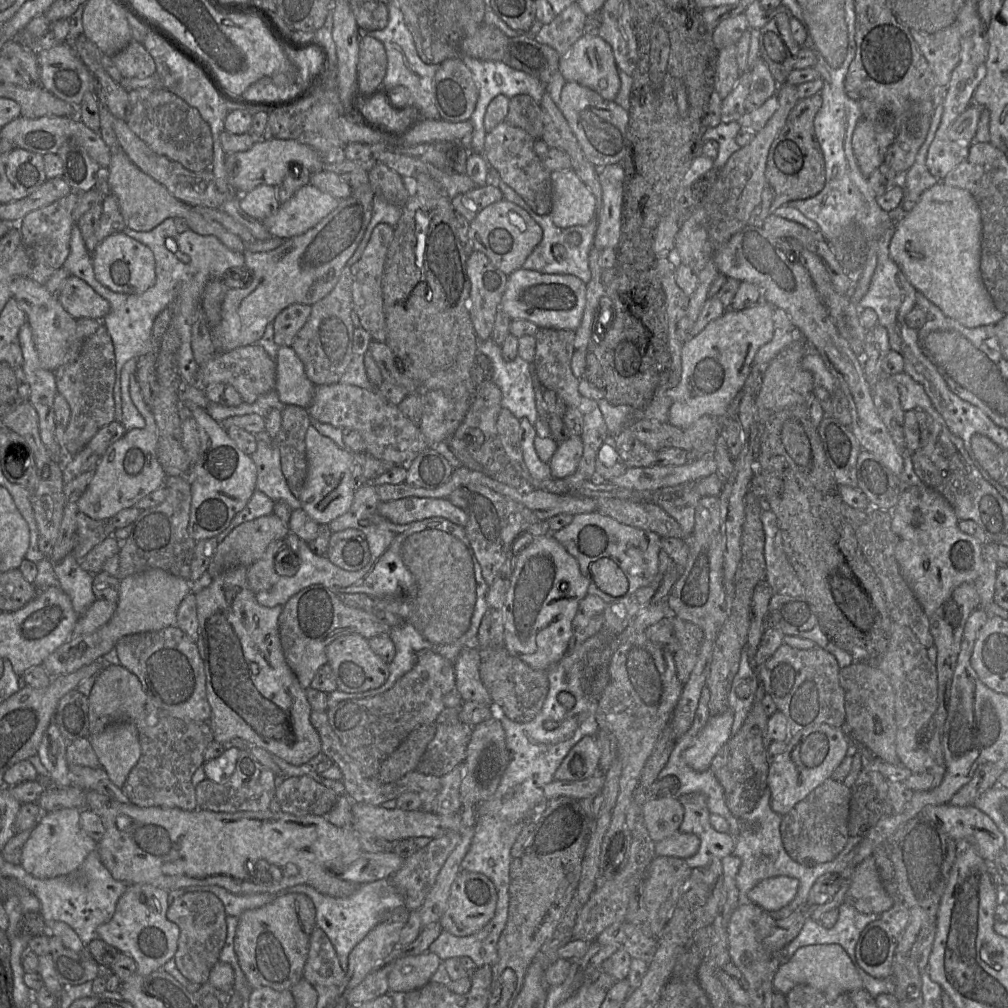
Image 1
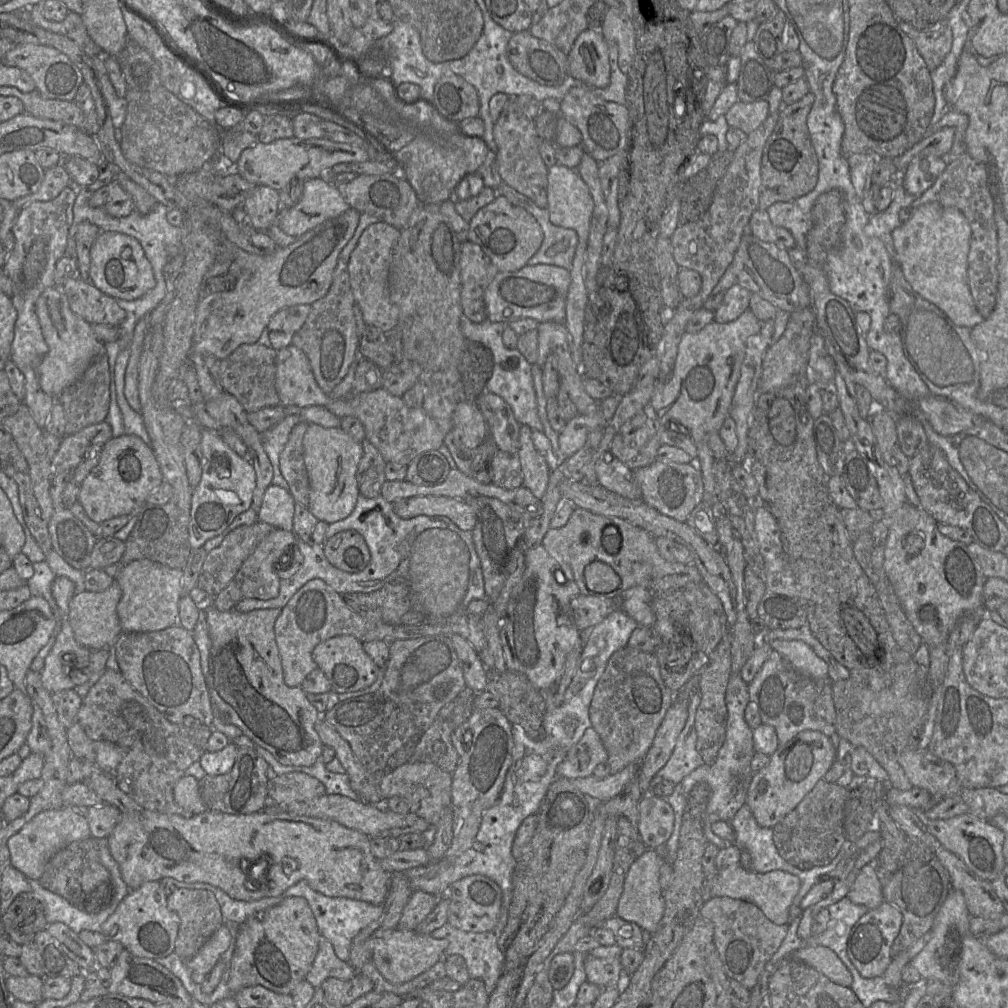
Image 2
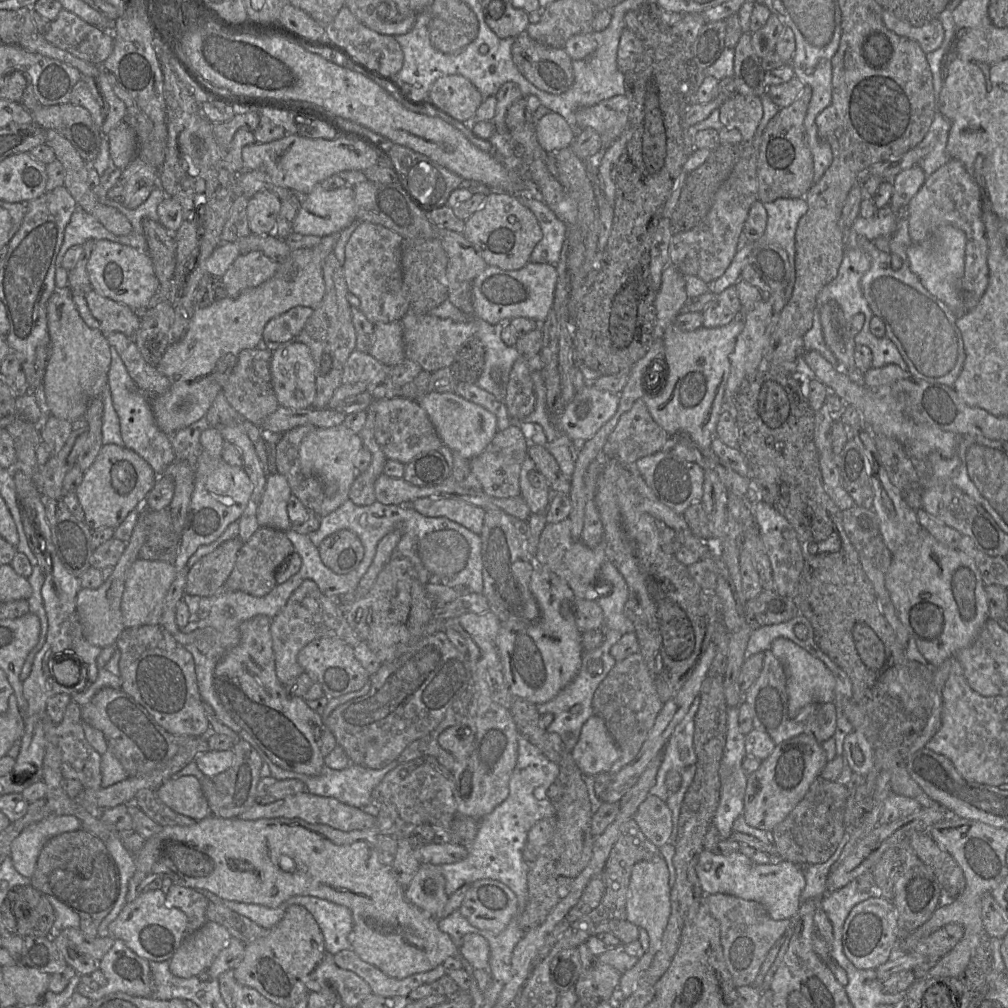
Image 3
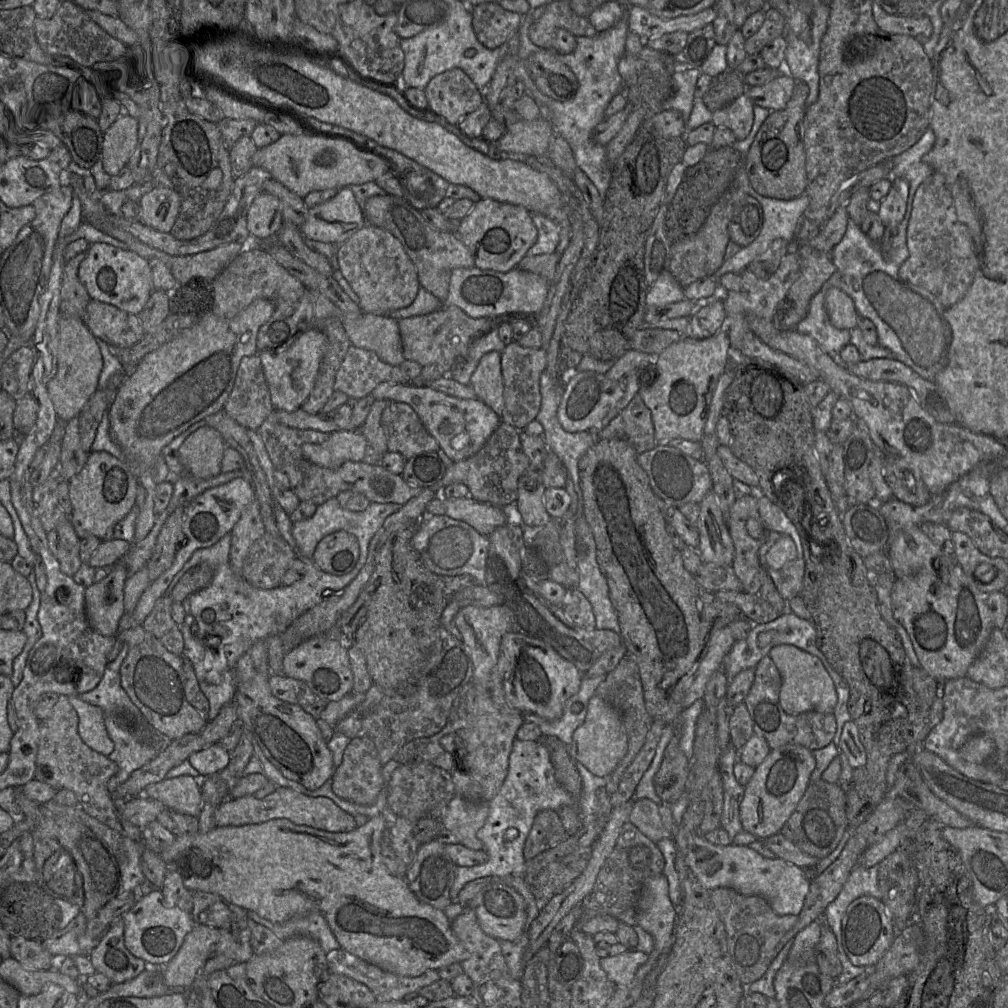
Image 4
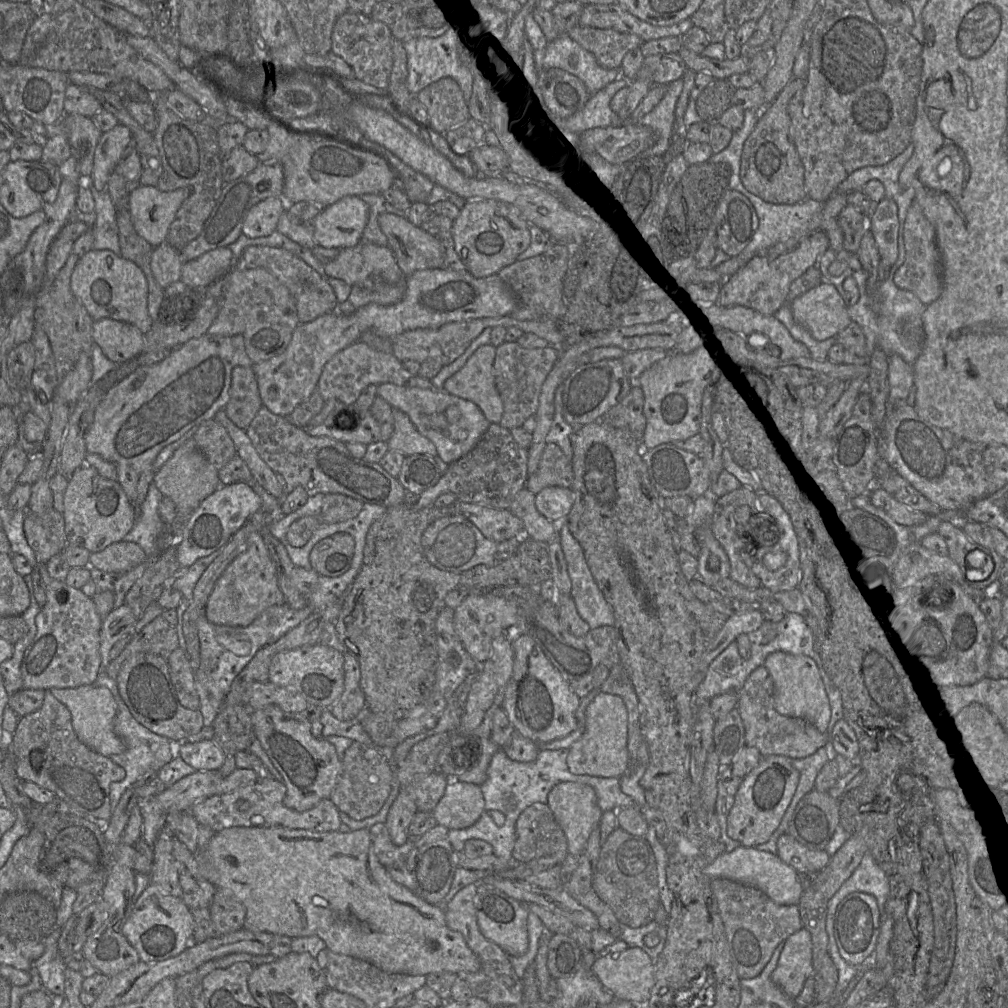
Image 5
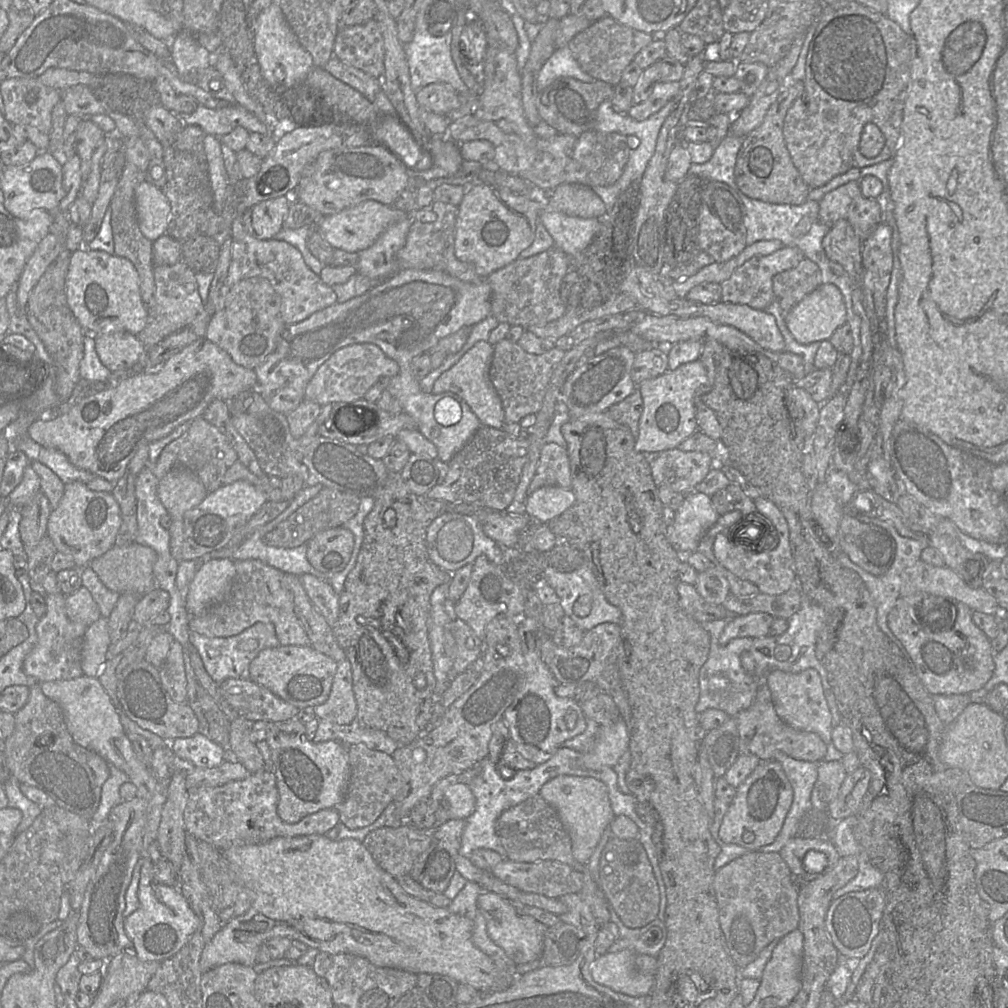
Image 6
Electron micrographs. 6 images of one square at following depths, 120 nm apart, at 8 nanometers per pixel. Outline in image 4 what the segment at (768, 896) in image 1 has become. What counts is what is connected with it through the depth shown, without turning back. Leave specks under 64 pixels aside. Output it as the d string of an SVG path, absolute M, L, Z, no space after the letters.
M663 803L659 805L659 814L662 823L669 833L669 837L675 843L677 851L680 852L687 865L693 872L700 884L709 891L715 888L728 887L732 888L743 895L757 895L764 898L772 910L778 915L799 915L804 905L805 897L809 891L810 881L807 880L803 873L803 868L790 864L783 859L766 858L755 850L746 845L731 844L728 846L714 845L707 841L704 836L699 833L689 833L677 825L672 817L670 804Z

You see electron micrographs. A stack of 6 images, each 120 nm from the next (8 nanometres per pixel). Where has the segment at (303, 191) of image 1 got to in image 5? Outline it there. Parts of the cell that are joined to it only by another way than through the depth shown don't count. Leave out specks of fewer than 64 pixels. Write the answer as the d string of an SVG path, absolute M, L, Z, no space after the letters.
M349 195L324 208L314 218L314 239L325 248L350 248L362 241L363 232L369 219L369 205L360 197Z

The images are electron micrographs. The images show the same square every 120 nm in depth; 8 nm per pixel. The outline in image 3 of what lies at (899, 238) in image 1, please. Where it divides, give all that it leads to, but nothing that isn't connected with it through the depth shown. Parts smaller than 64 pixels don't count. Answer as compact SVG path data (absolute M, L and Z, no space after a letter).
M952 225L938 227L927 239L911 243L907 249L910 270L921 284L935 297L944 302L956 317L963 316L965 308L961 296L961 280L965 268L965 233Z

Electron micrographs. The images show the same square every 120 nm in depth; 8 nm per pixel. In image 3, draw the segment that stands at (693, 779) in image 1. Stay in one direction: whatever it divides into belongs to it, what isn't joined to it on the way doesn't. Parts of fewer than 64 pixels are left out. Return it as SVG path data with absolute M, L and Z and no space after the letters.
M699 696L693 701L687 714L675 726L662 755L662 763L657 772L655 784L649 794L666 801L669 797L665 787L665 777L670 770L682 772L696 763L696 754L693 747L694 717L700 704Z

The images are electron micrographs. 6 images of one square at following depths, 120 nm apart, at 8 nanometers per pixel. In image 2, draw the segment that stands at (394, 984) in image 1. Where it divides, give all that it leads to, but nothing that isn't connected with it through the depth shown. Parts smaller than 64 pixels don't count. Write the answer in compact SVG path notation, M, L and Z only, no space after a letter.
M397 927L373 938L371 961L387 981L403 984L433 967L442 959L448 944L447 939L436 939L416 930L403 930Z

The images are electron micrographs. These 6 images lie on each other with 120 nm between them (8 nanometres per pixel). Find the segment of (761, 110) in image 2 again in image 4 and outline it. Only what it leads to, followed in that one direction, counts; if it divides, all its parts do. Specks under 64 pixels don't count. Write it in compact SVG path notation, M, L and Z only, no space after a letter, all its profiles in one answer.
M745 93L727 106L713 112L711 123L715 127L727 127L737 140L746 138L754 120L754 103Z

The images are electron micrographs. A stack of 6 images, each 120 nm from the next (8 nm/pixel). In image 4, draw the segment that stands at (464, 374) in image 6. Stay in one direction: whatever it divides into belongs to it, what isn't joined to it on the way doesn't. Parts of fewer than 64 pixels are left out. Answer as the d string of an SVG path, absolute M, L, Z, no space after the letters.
M490 351L482 356L469 385L475 391L477 399L483 401L501 417L504 409L504 385L499 352Z

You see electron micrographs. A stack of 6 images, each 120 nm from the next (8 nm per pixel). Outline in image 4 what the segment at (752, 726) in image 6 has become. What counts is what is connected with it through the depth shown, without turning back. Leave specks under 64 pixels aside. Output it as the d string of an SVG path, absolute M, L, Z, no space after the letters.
M766 655L755 667L754 681L744 700L752 720L754 734L764 738L771 750L786 744L796 744L814 751L830 744L836 732L834 714L816 711L806 711L797 715L787 714L780 704L781 686L781 674L771 657Z

